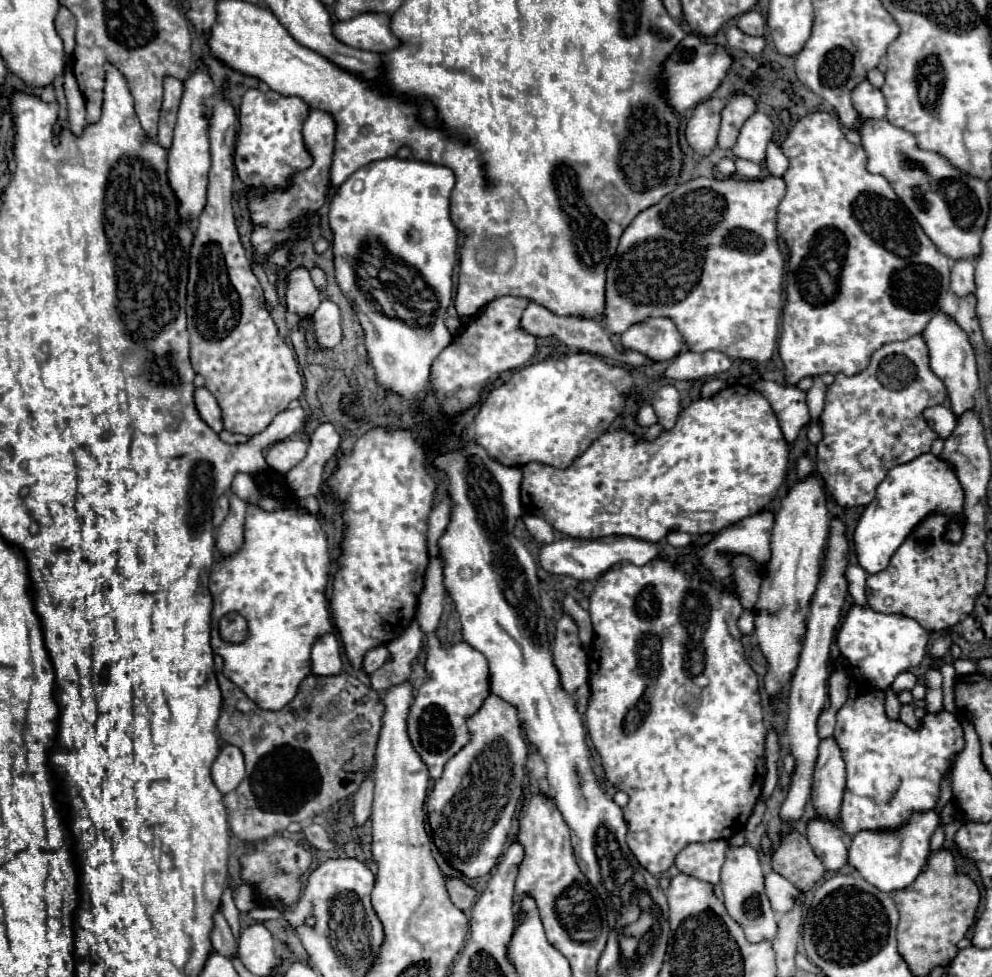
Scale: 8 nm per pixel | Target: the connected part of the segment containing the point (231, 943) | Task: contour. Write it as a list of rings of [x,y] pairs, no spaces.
[[[216,912],[212,920],[214,920],[214,928],[212,928],[212,934],[210,934],[212,948],[216,948],[220,954],[230,958],[232,954],[236,954],[236,948],[238,948],[234,936],[230,932],[230,926],[228,926],[226,918],[220,912]]]

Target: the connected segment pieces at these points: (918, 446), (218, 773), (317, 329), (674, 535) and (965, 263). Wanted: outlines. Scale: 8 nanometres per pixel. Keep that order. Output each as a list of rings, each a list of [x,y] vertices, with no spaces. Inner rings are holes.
[[[910,336],[902,342],[888,342],[878,348],[872,356],[870,366],[856,374],[844,376],[836,374],[836,380],[828,386],[828,404],[820,416],[822,440],[816,446],[816,470],[824,480],[826,492],[842,506],[856,508],[868,506],[874,500],[878,484],[884,480],[890,468],[898,464],[906,464],[920,454],[930,452],[934,436],[926,436],[926,420],[922,410],[928,406],[942,404],[946,400],[946,388],[942,380],[930,370],[928,364],[928,348],[922,336]]]
[[[224,746],[212,766],[214,784],[222,794],[228,794],[238,788],[244,778],[244,756],[236,746]]]
[[[322,298],[318,310],[312,314],[312,330],[320,346],[334,348],[342,340],[342,326],[340,326],[340,308],[336,302]]]
[[[670,532],[668,534],[668,544],[672,544],[674,548],[686,548],[692,544],[692,536],[684,534],[684,532]]]
[[[954,260],[950,270],[950,290],[958,296],[974,292],[974,260]]]

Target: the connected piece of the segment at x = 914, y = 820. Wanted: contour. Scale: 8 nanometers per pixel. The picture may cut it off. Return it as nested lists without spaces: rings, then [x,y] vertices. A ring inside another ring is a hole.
[[[948,802],[942,810],[942,814],[936,814],[934,810],[926,812],[914,812],[902,826],[894,830],[860,830],[848,848],[848,864],[860,872],[860,876],[876,886],[882,892],[902,890],[918,878],[922,872],[922,866],[926,864],[926,858],[930,854],[930,838],[940,822],[952,822],[954,820],[954,806]]]

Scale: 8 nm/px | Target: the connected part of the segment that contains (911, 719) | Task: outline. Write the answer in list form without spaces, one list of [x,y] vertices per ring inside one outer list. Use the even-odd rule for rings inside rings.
[[[910,704],[902,706],[902,712],[900,712],[900,720],[902,720],[906,726],[910,726],[912,730],[918,730],[918,728],[920,728],[920,722],[916,720],[916,716],[914,716],[914,708],[912,708]]]

